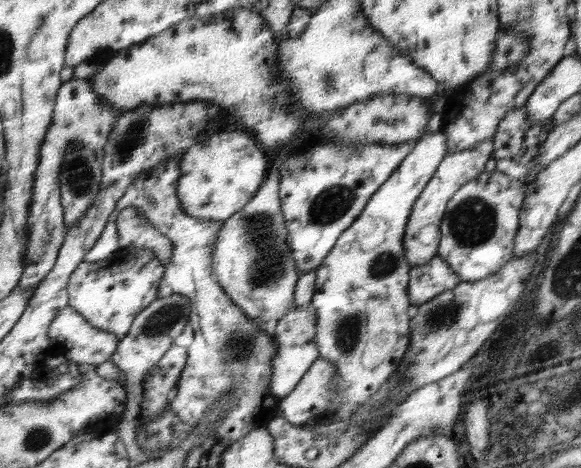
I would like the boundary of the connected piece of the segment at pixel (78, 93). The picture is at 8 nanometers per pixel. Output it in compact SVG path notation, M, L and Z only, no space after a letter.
M70 79L59 88L58 101L54 109L54 119L48 128L48 135L42 160L38 171L38 183L35 185L35 199L31 205L30 248L27 251L27 265L19 287L31 289L40 285L53 268L60 246L65 241L68 230L64 221L64 208L61 203L60 177L62 163L76 149L102 151L107 147L110 133L114 125L122 117L123 109L116 109L110 101L103 101L99 93L95 93L94 85L87 79Z

